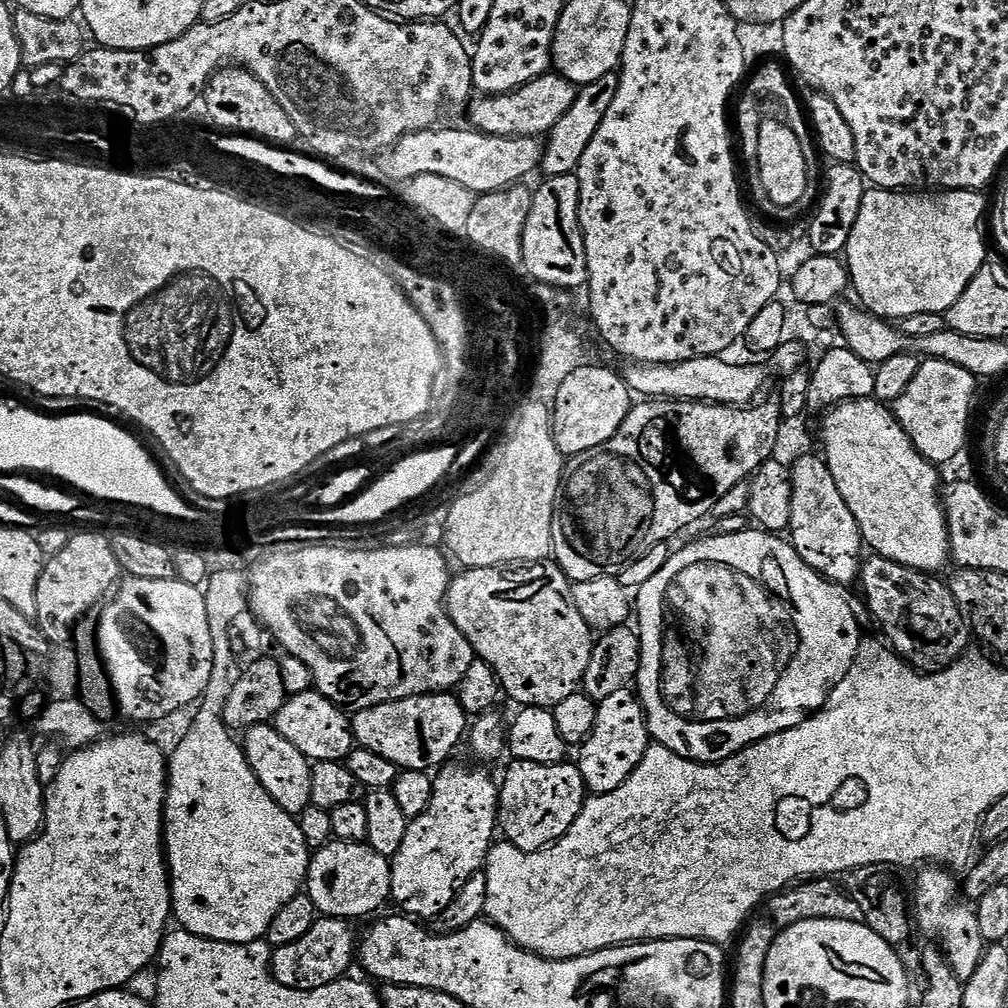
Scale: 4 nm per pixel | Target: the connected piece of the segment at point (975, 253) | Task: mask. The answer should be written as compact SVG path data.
M869 187L862 198L862 210L858 210L858 222L854 222L854 230L850 230L850 242L846 249L846 267L850 277L851 287L856 288L860 295L859 303L874 316L879 316L889 322L899 322L910 314L926 314L938 312L947 314L950 306L962 298L962 290L978 274L978 270L986 262L984 256L984 236L980 233L980 223L984 220L984 200L976 190L893 190L891 188Z

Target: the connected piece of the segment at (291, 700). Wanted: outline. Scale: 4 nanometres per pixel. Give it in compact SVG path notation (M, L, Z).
M315 690L300 692L297 696L289 695L284 704L277 710L274 727L286 742L298 746L309 762L317 760L347 761L354 747L352 721L349 713L341 705L330 702Z

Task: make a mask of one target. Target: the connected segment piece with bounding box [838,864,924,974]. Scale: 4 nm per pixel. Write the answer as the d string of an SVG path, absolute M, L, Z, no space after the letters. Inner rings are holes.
M871 864L858 866L839 873L838 884L845 894L858 902L859 909L865 914L864 923L878 938L886 938L898 954L902 966L910 974L916 974L924 966L924 948L918 939L918 929L914 919L914 896L910 884L904 881L903 871L897 870L890 864ZM917 940L917 941L916 941Z

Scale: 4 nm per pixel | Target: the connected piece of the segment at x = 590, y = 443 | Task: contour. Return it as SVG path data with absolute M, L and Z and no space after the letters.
M596 362L584 364L562 383L551 410L552 437L561 456L571 458L610 442L610 438L618 434L622 422L626 422L632 407L634 393L619 371L603 368Z

